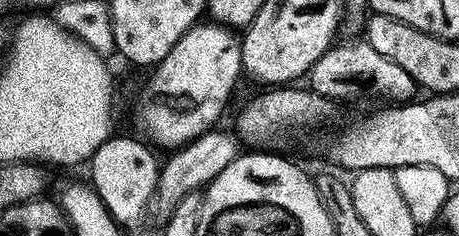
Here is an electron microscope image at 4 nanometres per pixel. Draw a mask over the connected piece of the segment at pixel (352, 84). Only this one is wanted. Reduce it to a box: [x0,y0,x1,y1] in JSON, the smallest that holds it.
[307,38,419,102]

